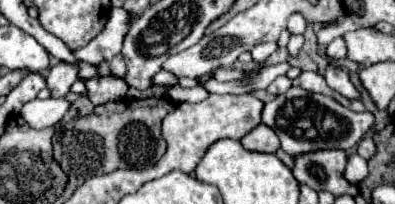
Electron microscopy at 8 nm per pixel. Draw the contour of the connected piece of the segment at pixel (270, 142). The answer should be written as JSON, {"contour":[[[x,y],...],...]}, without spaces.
{"contour":[[[258,125],[256,129],[252,129],[248,135],[244,135],[240,143],[244,149],[258,153],[276,153],[276,149],[280,147],[276,133],[266,125]]]}

